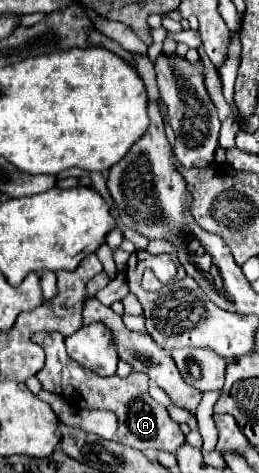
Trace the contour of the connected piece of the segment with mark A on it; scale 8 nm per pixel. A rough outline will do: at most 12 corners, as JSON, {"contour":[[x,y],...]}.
{"contour":[[36,334],[42,388],[78,408],[118,416],[118,442],[176,452],[180,424],[148,394],[150,378],[98,376]]}

